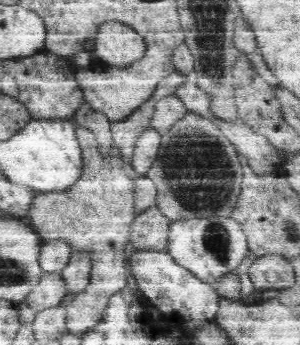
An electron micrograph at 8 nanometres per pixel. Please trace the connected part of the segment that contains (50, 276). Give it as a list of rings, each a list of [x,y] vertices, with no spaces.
[[[43,271],[40,283],[30,292],[25,302],[34,312],[39,312],[49,307],[62,306],[62,299],[68,296],[68,292],[70,288],[62,276],[62,271]]]

